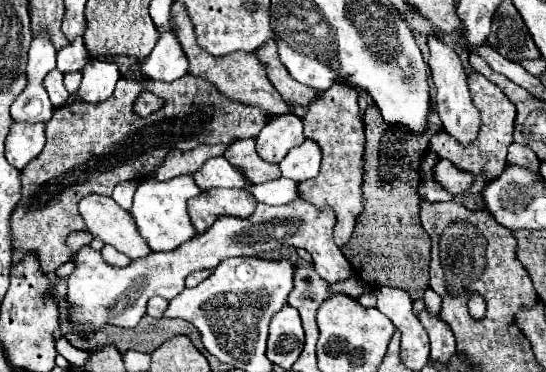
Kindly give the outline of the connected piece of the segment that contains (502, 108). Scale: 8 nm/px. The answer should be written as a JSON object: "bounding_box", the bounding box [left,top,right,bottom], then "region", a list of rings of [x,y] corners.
{"bounding_box":[430,73,516,209],"region":[[[472,73],[468,77],[468,85],[470,85],[470,91],[472,91],[472,97],[474,97],[474,105],[478,107],[478,111],[482,113],[482,127],[480,127],[480,133],[478,133],[478,139],[474,143],[470,143],[470,147],[462,147],[460,143],[456,143],[456,139],[450,139],[450,135],[446,133],[436,133],[432,139],[430,139],[430,149],[436,151],[440,157],[452,161],[458,169],[464,169],[464,171],[472,171],[476,175],[476,181],[474,185],[462,193],[462,195],[456,195],[456,203],[462,203],[462,197],[468,195],[468,193],[474,193],[476,199],[478,199],[478,207],[482,209],[482,187],[484,183],[488,183],[490,179],[494,179],[494,175],[498,175],[498,171],[502,171],[502,167],[506,165],[506,153],[508,153],[508,147],[512,143],[512,131],[514,131],[514,119],[516,119],[516,109],[514,105],[510,103],[510,99],[506,99],[502,95],[502,91],[490,83],[486,77],[478,75],[478,73]]]}

